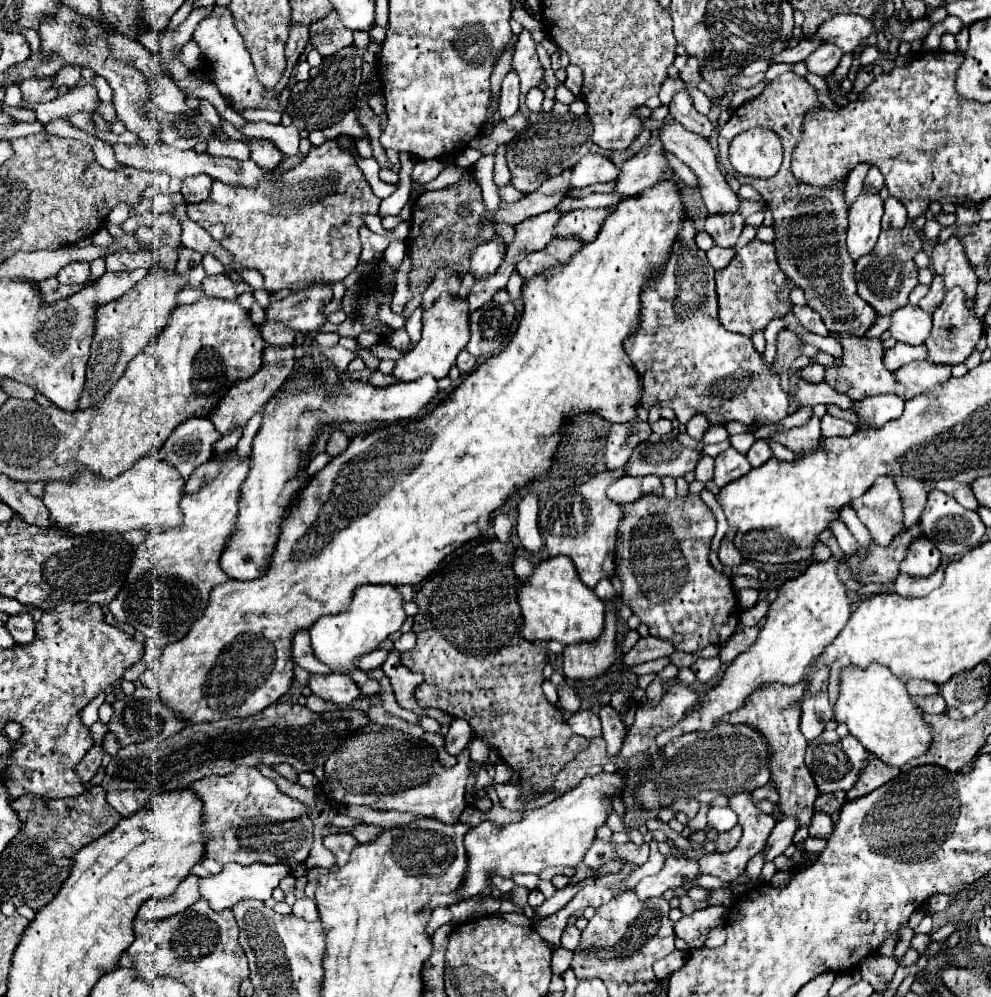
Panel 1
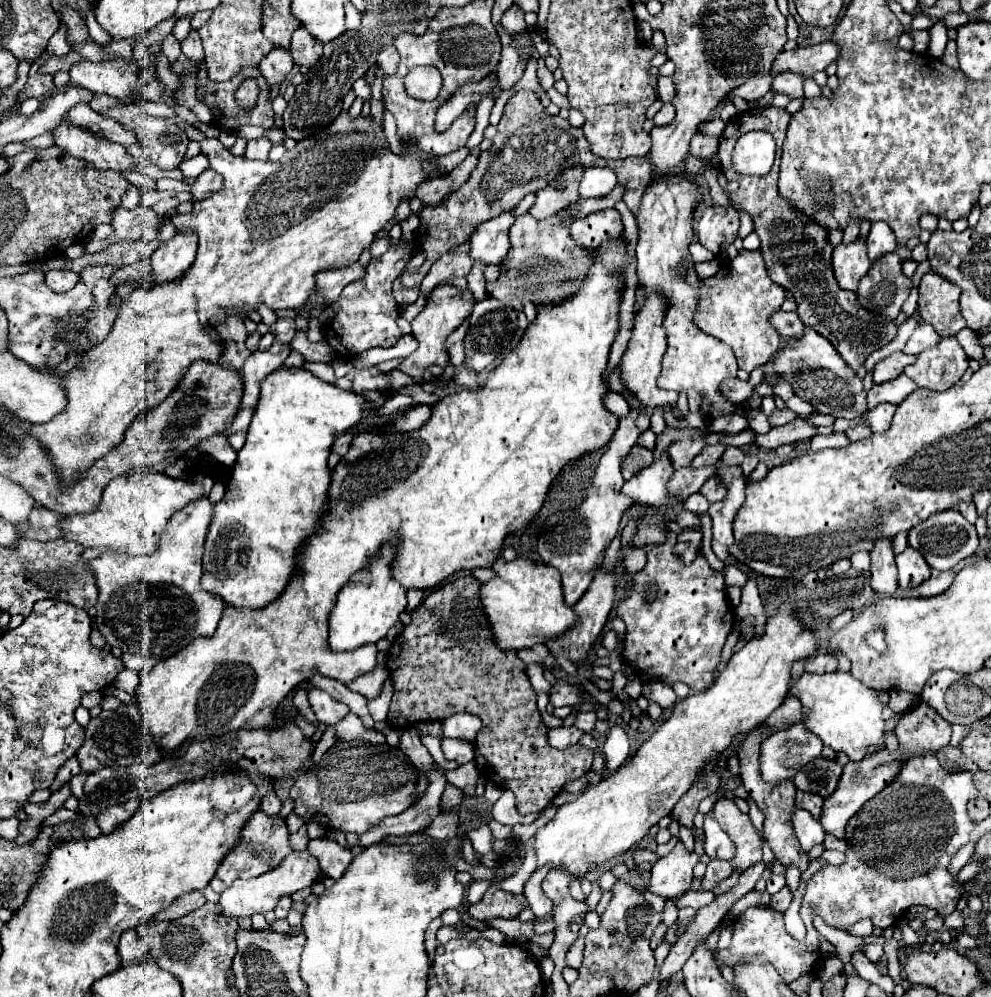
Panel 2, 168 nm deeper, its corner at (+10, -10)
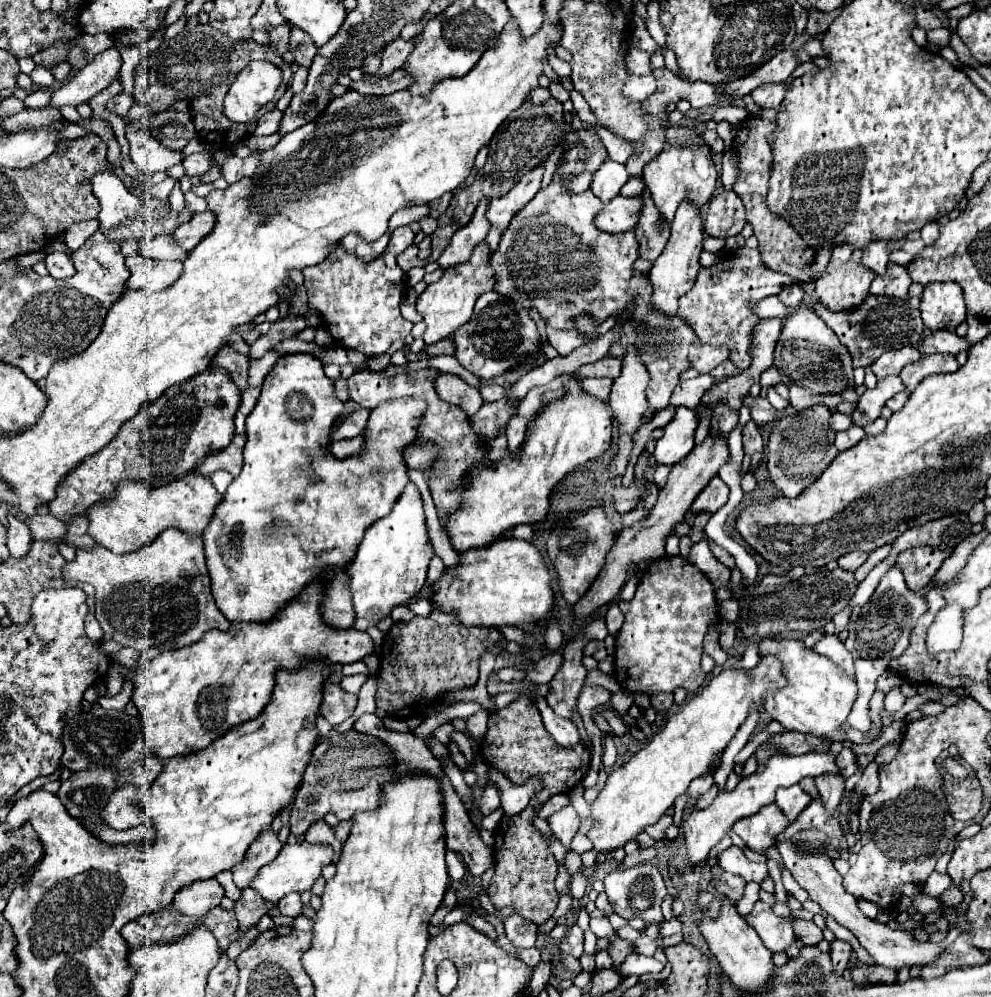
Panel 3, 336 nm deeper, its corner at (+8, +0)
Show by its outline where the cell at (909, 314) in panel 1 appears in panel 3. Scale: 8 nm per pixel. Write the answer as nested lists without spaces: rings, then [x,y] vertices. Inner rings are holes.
[[[930,330],[924,332],[920,348],[924,354],[936,354],[936,352],[958,354],[962,350],[968,350],[968,342],[948,330]]]

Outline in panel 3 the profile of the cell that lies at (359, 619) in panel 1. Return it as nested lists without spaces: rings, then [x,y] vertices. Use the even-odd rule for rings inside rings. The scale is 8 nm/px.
[[[408,482],[400,498],[396,500],[392,512],[376,520],[358,544],[356,556],[346,568],[348,590],[352,594],[356,620],[352,630],[368,630],[376,626],[382,618],[390,616],[392,608],[408,604],[426,584],[428,562],[434,556],[428,544],[422,498],[418,488]]]

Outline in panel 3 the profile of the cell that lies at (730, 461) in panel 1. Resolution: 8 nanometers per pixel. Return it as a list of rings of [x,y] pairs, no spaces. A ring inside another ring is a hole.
[[[714,476],[708,486],[696,496],[694,504],[692,504],[692,512],[700,512],[700,510],[708,510],[708,512],[716,512],[720,506],[724,506],[728,500],[728,486],[722,482],[720,476]]]

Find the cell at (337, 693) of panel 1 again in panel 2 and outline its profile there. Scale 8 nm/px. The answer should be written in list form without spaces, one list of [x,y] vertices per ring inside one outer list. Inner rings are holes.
[[[318,688],[310,690],[308,700],[310,700],[310,706],[312,706],[318,722],[322,722],[326,726],[340,722],[350,712],[350,708],[342,706],[342,702],[336,702],[330,694],[326,694],[324,690],[318,690]]]

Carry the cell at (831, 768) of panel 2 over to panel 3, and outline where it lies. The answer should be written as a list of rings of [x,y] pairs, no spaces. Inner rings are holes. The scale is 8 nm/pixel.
[[[822,774],[816,778],[816,788],[820,792],[820,798],[828,806],[828,810],[834,810],[844,794],[844,776],[842,774]]]

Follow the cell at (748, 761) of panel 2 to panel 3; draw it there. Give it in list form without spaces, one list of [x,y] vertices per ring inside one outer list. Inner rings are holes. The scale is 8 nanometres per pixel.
[[[784,840],[776,844],[784,866],[790,870],[790,874],[794,876],[794,880],[808,892],[808,896],[818,902],[822,906],[822,910],[826,910],[828,916],[832,916],[838,924],[846,926],[850,932],[856,934],[856,938],[860,940],[860,944],[874,956],[874,960],[880,966],[892,968],[892,970],[900,970],[904,966],[912,968],[912,966],[926,966],[926,964],[934,964],[940,956],[940,952],[944,952],[944,948],[940,944],[934,942],[920,942],[916,940],[912,934],[908,934],[906,930],[892,930],[886,924],[880,924],[876,920],[866,918],[858,906],[856,906],[856,898],[852,894],[848,894],[842,886],[842,876],[840,872],[834,868],[832,858],[828,854],[824,854],[822,850],[802,850],[796,842],[792,840]]]

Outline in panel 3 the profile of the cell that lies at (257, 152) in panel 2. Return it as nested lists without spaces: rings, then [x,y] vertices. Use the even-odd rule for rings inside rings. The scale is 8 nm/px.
[[[278,110],[262,114],[258,118],[258,124],[256,124],[252,136],[270,136],[270,134],[274,134],[280,126],[280,120],[282,120],[282,112],[278,112]]]

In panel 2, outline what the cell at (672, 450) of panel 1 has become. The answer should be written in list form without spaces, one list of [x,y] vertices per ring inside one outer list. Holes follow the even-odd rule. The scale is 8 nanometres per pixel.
[[[666,428],[660,434],[660,442],[656,442],[654,458],[660,454],[670,454],[674,470],[682,466],[690,466],[692,458],[706,446],[704,436],[708,434],[708,428]]]

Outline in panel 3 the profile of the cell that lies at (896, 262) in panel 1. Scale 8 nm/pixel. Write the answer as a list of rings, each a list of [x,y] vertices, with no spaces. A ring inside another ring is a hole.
[[[890,262],[886,274],[876,276],[870,286],[870,294],[876,296],[890,296],[890,298],[908,298],[908,288],[912,284],[912,278],[908,278],[908,268]]]

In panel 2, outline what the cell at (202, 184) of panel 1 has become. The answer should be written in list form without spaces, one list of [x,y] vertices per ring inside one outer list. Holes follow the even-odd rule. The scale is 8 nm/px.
[[[208,168],[208,170],[204,170],[204,172],[196,178],[196,182],[192,184],[192,194],[196,196],[196,200],[204,200],[204,198],[208,198],[210,194],[218,192],[222,186],[224,186],[222,176]]]

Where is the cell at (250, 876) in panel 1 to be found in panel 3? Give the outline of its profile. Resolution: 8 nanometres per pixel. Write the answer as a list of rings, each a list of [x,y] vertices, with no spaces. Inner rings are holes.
[[[300,842],[300,844],[284,844],[284,848],[280,850],[280,854],[276,856],[274,862],[262,866],[256,874],[256,878],[250,882],[250,888],[266,902],[276,904],[278,900],[282,900],[286,894],[290,892],[304,892],[310,890],[314,880],[320,876],[322,868],[328,866],[332,862],[332,846],[326,844],[308,844],[308,842]]]

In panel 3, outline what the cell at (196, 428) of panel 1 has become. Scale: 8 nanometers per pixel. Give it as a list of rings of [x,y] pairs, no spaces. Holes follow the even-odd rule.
[[[234,436],[232,442],[224,450],[218,450],[216,454],[208,454],[204,458],[204,462],[196,468],[196,472],[204,474],[204,476],[210,476],[216,470],[226,470],[232,476],[238,476],[240,470],[242,470],[244,444],[246,444],[246,436]]]

